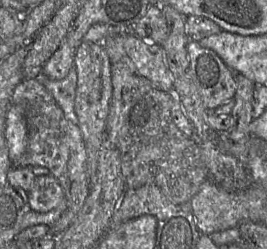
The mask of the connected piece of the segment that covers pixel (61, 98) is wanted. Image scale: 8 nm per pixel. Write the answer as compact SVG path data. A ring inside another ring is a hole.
M73 66L67 76L62 80L51 80L43 72L37 78L51 93L59 107L63 110L65 117L72 123L78 125L75 112L75 96L77 88L77 71Z

